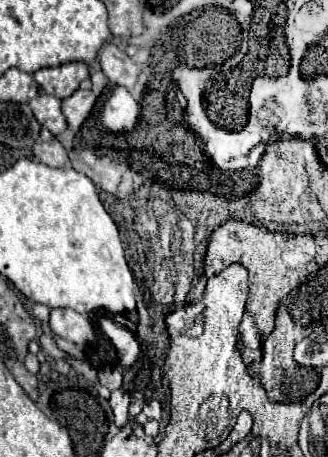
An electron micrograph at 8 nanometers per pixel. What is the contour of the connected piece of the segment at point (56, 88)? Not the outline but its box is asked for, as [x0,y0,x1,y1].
[33,62,89,100]

